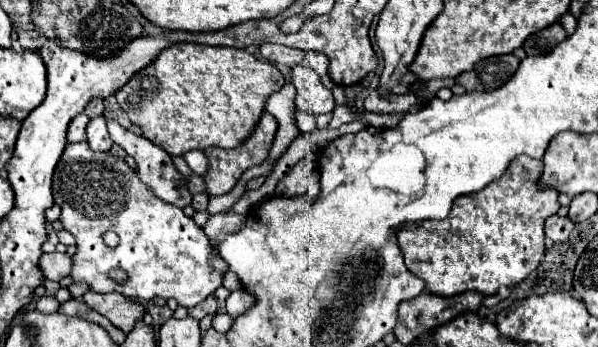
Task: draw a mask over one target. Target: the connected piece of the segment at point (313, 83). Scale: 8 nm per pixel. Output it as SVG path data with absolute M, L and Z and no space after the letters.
M296 65L292 69L292 83L298 91L296 105L302 111L308 111L312 115L320 115L320 113L330 113L334 109L332 91L322 85L318 73L314 73L312 69Z

